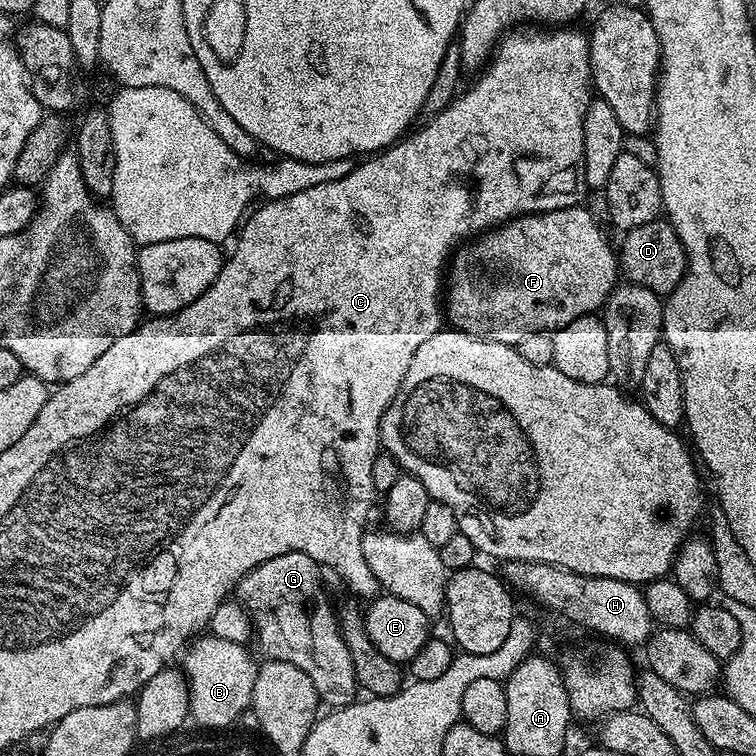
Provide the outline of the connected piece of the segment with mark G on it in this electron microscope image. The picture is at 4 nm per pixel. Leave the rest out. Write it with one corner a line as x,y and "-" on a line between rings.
278,554
278,558
262,562
262,566
243,576
234,589
234,596
252,621
254,644
260,647
261,657
298,666
298,670
314,682
317,697
335,710
357,699
358,685
354,661
340,633
337,609
332,609
324,593
320,572
321,564
314,562
310,554

